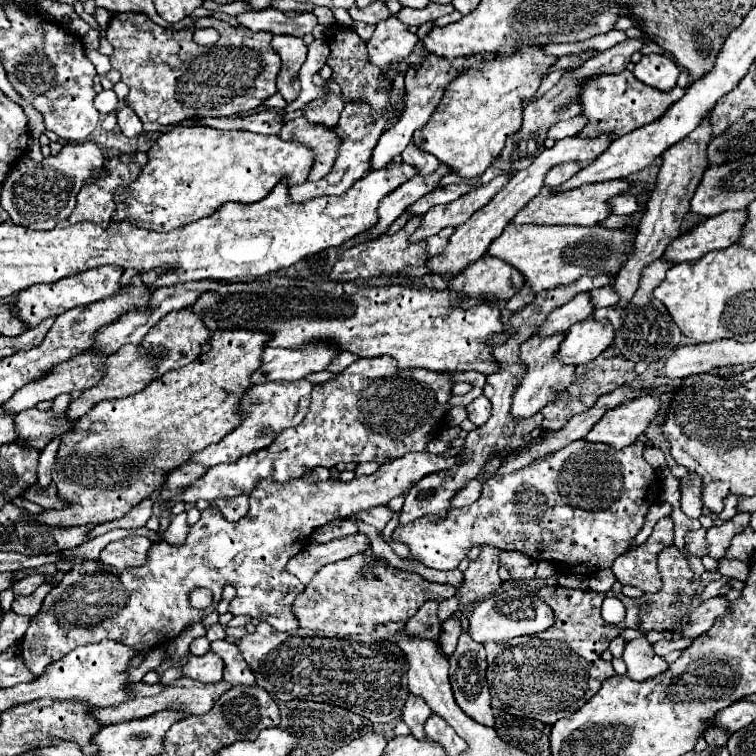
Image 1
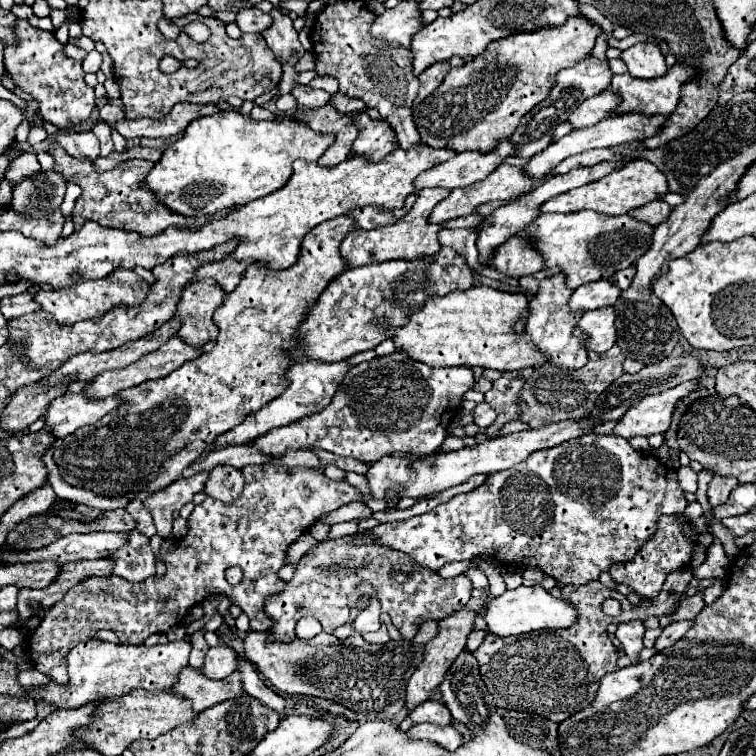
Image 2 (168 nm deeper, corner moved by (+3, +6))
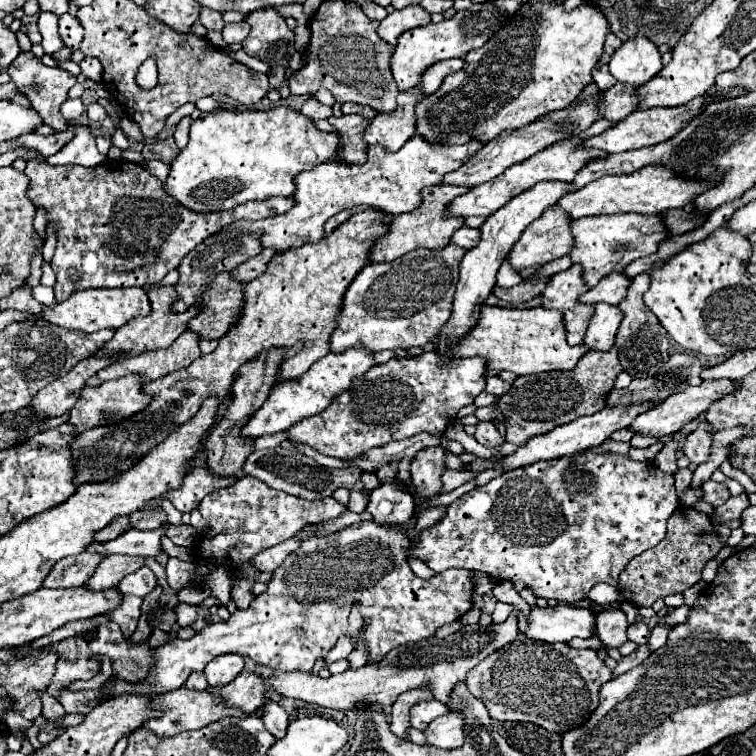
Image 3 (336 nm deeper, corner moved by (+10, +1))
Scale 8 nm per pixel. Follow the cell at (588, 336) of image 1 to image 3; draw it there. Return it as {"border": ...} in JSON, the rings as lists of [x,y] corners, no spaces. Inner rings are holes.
{"border":[[[595,304],[595,314],[585,334],[585,346],[591,350],[609,350],[615,342],[615,332],[621,322],[621,310],[609,304]]]}

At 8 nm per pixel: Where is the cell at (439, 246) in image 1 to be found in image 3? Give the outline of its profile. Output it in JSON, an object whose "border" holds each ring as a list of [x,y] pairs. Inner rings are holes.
{"border":[[[461,226],[461,228],[453,234],[451,242],[453,242],[453,244],[457,244],[457,246],[461,246],[461,248],[473,248],[473,246],[477,246],[479,236],[481,236],[481,234],[479,234],[479,230],[473,230],[473,228]]]}

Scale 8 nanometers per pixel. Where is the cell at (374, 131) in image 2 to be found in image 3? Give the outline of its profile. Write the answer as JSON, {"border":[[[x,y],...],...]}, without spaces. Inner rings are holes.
{"border":[[[419,86],[399,92],[399,106],[395,112],[377,114],[363,134],[365,144],[379,144],[387,152],[397,152],[415,134],[413,108],[421,100]]]}

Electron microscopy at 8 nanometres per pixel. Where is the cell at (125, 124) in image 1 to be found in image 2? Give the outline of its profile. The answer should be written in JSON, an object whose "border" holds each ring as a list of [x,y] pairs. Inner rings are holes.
{"border":[[[106,103],[100,107],[100,119],[106,123],[116,123],[116,121],[124,119],[124,111],[116,103]]]}

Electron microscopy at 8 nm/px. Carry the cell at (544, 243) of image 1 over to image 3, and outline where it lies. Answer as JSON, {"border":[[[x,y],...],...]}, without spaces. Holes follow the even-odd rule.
{"border":[[[585,216],[571,220],[569,226],[575,238],[569,258],[573,264],[579,264],[583,268],[581,278],[587,288],[593,288],[603,276],[609,276],[611,272],[621,272],[633,260],[651,256],[653,252],[657,252],[659,242],[667,238],[667,232],[665,228],[661,228],[661,220],[657,220],[657,216]]]}

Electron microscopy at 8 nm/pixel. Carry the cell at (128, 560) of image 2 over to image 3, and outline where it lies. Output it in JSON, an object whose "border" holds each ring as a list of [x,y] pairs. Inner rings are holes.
{"border":[[[139,568],[133,574],[127,574],[119,584],[119,592],[123,594],[135,594],[135,596],[147,596],[157,586],[157,578],[149,568]]]}

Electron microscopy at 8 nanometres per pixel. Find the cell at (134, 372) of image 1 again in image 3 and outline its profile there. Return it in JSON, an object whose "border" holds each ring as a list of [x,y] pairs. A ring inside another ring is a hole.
{"border":[[[187,330],[169,348],[151,350],[151,352],[143,352],[133,358],[125,358],[123,362],[111,364],[105,370],[97,372],[97,378],[101,382],[107,382],[107,380],[117,380],[127,374],[139,374],[145,384],[145,382],[163,378],[175,370],[189,366],[199,356],[201,356],[199,338],[197,338],[197,334]]]}

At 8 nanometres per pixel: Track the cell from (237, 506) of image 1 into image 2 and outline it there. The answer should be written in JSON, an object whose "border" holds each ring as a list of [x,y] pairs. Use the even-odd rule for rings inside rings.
{"border":[[[220,465],[210,471],[210,479],[206,481],[204,493],[224,503],[232,503],[236,497],[240,497],[242,487],[244,487],[242,471],[228,465]]]}

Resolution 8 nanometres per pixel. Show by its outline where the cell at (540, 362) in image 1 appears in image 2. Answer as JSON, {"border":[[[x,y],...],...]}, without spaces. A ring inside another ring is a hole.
{"border":[[[564,273],[542,279],[540,291],[530,301],[530,317],[526,323],[526,333],[532,337],[538,349],[550,355],[548,363],[568,365],[570,369],[580,369],[588,363],[588,351],[584,347],[588,335],[584,335],[584,331],[578,329],[582,311],[568,311],[570,295],[572,295],[572,289],[564,283]]]}

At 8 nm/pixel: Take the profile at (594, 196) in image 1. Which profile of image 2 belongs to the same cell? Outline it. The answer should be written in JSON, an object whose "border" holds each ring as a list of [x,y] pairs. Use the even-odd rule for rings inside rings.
{"border":[[[638,159],[638,161],[630,161],[630,163],[622,165],[620,169],[606,175],[604,179],[598,179],[594,183],[580,187],[580,189],[566,191],[562,195],[548,199],[540,209],[542,209],[542,213],[574,213],[574,211],[594,209],[604,215],[624,215],[632,209],[638,209],[646,203],[660,199],[666,193],[668,193],[668,183],[666,183],[664,175],[650,161]]]}

